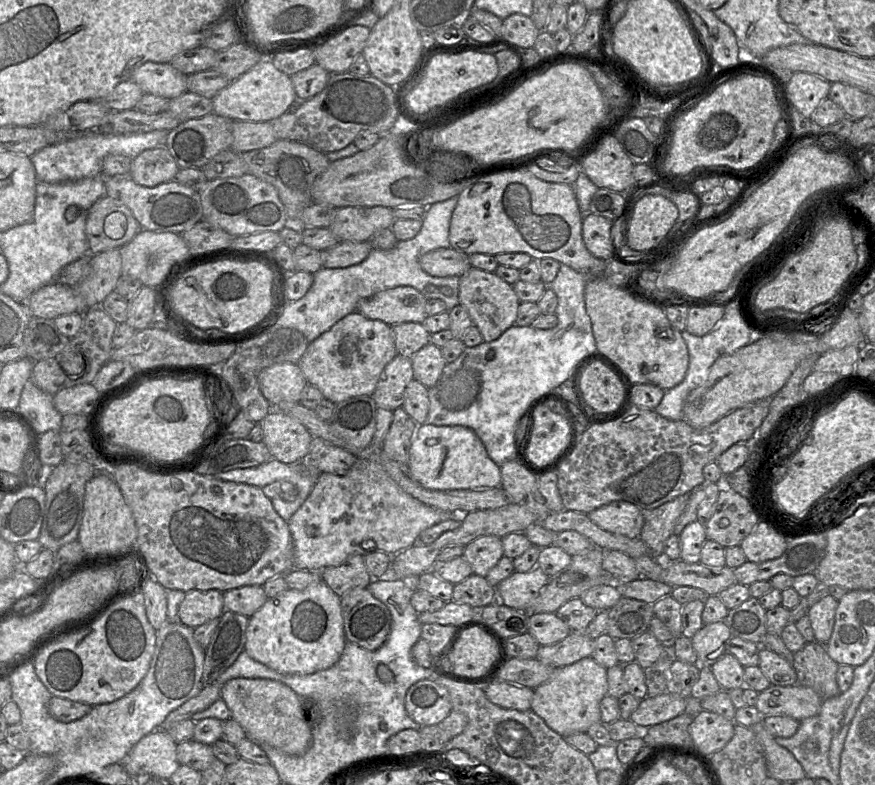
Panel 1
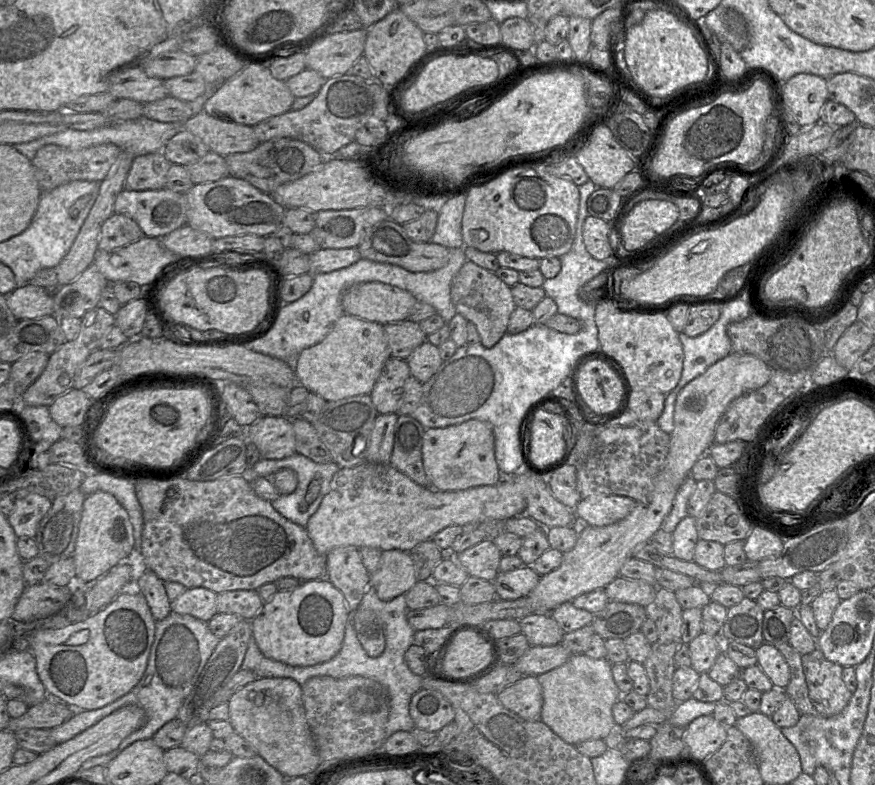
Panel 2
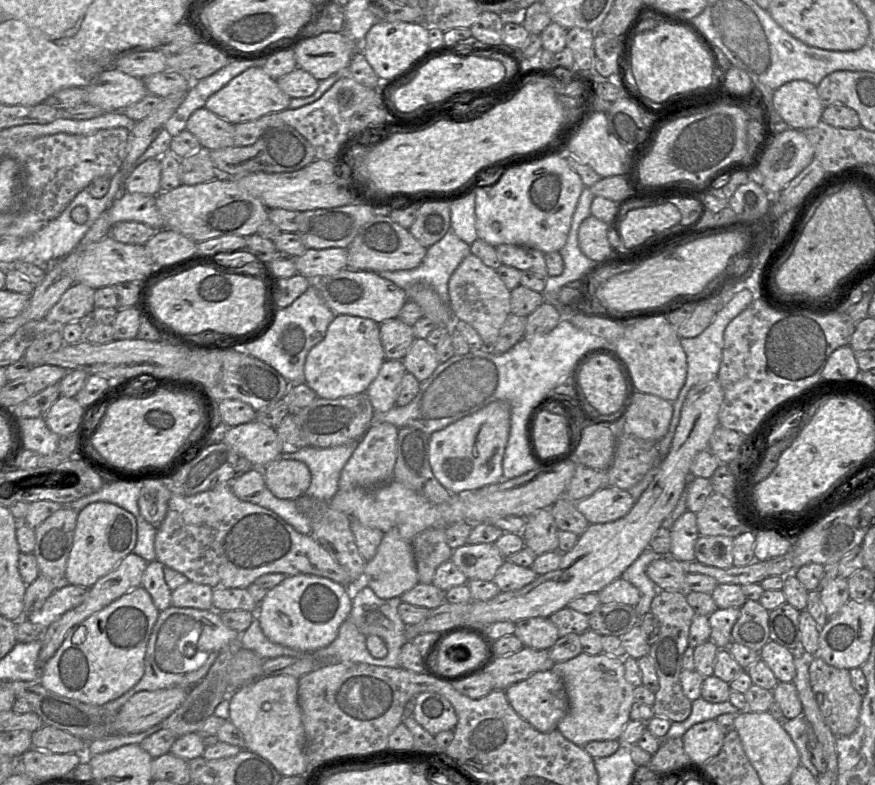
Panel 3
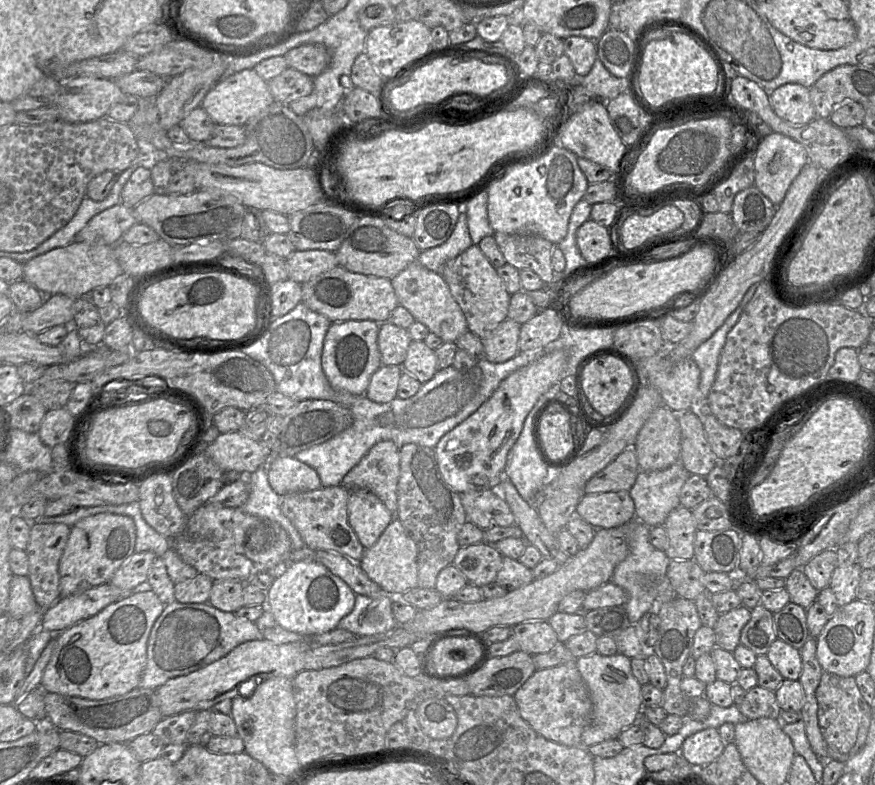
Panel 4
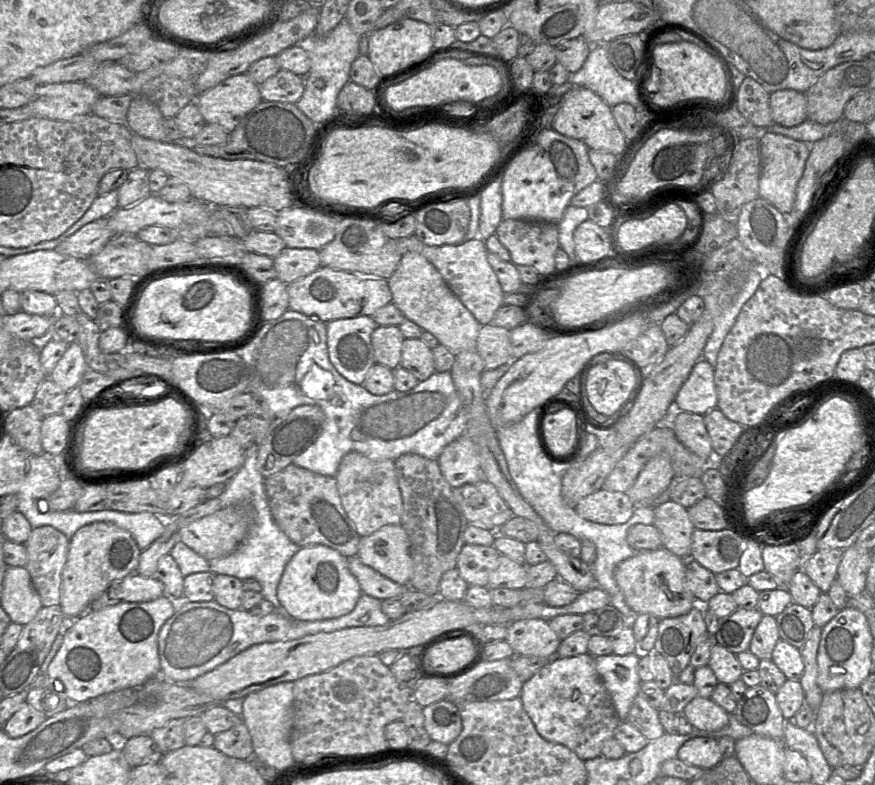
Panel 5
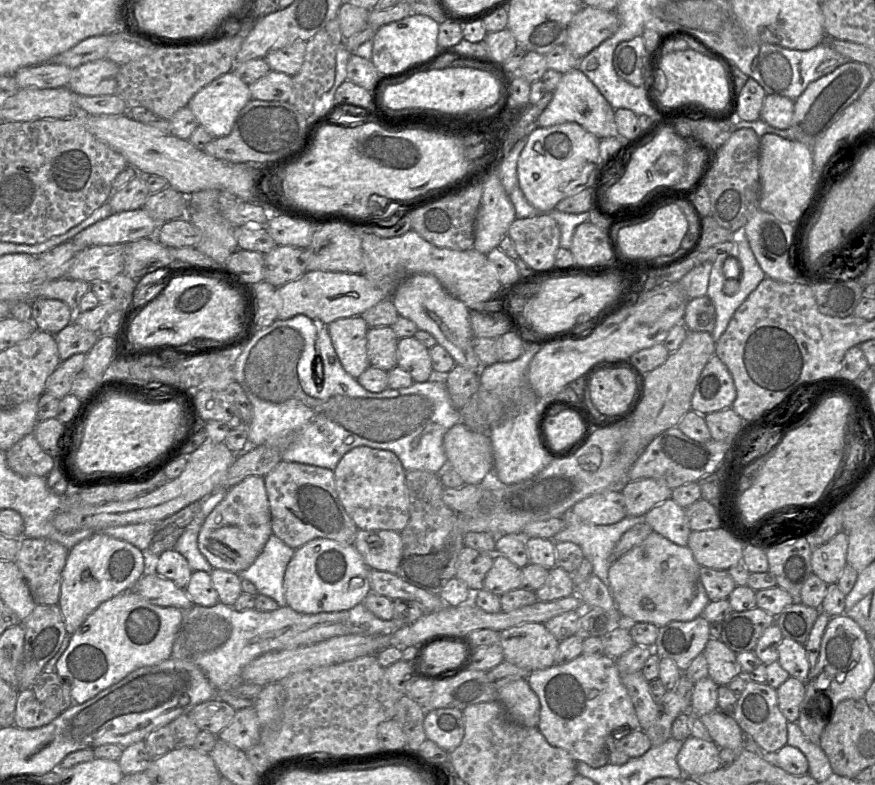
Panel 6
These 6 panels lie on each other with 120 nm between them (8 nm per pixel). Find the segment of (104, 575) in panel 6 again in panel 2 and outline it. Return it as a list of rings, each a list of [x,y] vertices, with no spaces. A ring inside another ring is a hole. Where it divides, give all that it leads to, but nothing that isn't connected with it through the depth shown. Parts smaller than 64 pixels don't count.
[[[108,492],[87,495],[72,555],[76,570],[76,587],[89,586],[120,562],[126,562],[134,548],[133,526],[127,511]]]

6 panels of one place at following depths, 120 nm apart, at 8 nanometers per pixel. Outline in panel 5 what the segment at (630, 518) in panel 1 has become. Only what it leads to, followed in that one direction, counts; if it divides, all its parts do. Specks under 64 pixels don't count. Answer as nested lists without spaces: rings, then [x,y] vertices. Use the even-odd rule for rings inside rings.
[[[600,489],[581,499],[575,510],[580,517],[588,521],[618,525],[632,517],[635,507],[626,493]]]

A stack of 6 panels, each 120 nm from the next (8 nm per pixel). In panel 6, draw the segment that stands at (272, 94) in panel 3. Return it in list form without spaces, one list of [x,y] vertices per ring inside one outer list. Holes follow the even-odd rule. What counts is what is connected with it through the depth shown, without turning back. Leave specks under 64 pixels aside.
[[[228,72],[200,89],[187,107],[199,125],[218,138],[232,131],[239,112],[251,99],[249,85],[233,72]]]

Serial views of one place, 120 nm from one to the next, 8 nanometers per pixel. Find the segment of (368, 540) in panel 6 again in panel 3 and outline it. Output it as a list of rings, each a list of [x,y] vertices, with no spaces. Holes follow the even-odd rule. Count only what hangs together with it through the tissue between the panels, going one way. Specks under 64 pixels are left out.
[[[383,534],[372,560],[365,563],[363,583],[384,600],[401,597],[419,583],[410,542]]]

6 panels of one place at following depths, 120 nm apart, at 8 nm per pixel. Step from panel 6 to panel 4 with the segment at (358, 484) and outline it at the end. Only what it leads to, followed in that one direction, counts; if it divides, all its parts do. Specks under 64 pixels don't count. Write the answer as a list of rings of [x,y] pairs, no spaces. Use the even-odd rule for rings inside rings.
[[[352,490],[347,502],[348,521],[365,549],[372,547],[395,518],[383,502],[366,490]]]

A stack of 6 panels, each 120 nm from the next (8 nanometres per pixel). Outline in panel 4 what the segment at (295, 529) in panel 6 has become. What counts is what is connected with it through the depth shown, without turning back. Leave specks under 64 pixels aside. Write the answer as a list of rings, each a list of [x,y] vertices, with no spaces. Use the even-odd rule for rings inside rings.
[[[343,486],[320,487],[307,492],[280,496],[280,509],[297,529],[305,546],[312,550],[338,553],[360,563],[365,548],[351,528],[347,515],[348,490]]]

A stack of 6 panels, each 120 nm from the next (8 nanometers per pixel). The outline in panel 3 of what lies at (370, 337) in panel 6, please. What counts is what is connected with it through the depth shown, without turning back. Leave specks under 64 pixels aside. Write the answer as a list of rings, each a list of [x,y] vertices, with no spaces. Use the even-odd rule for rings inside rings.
[[[399,319],[382,322],[380,337],[386,360],[403,360],[416,339],[413,326]]]

